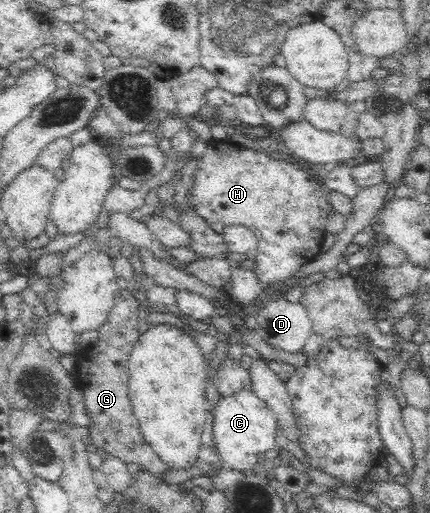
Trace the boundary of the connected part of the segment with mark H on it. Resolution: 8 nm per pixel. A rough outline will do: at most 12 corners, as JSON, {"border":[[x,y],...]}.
{"border":[[209,143],[186,205],[245,226],[262,288],[313,257],[323,181],[259,150]]}

